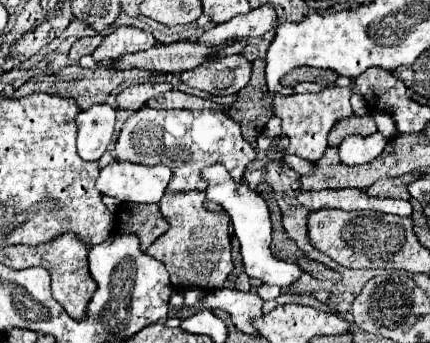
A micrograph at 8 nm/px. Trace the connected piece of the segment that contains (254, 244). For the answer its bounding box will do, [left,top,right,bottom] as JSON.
[203,164,303,288]

